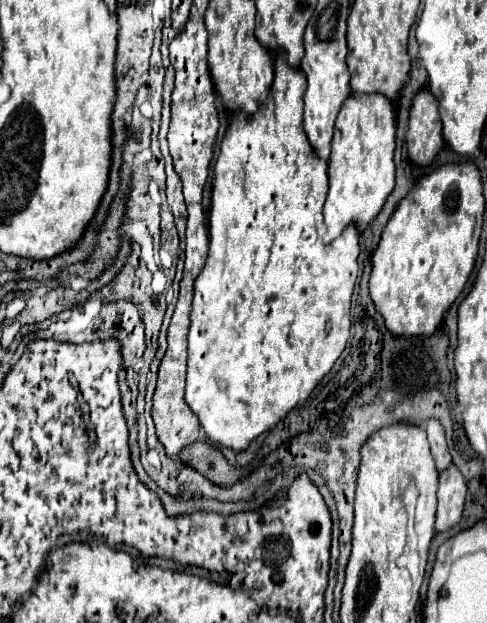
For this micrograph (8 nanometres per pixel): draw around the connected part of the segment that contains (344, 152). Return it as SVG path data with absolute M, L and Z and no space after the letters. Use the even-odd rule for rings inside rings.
M352 93L344 101L344 105L336 117L332 151L330 151L330 159L328 159L330 189L328 189L328 197L324 203L324 221L328 225L328 231L326 231L328 239L336 239L340 235L340 231L352 221L356 221L358 231L364 231L368 227L368 223L380 213L386 197L394 189L394 161L392 161L394 147L396 147L394 141L396 141L396 117L394 117L394 107L388 97Z

